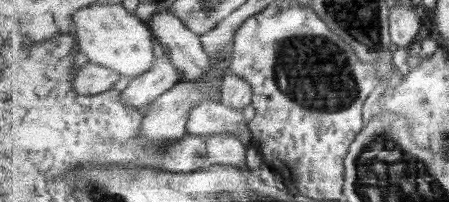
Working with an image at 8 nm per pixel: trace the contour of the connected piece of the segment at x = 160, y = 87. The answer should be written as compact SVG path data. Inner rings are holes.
M167 53L157 58L156 61L155 66L147 73L129 82L122 92L123 103L147 108L181 81L177 67L173 65Z

